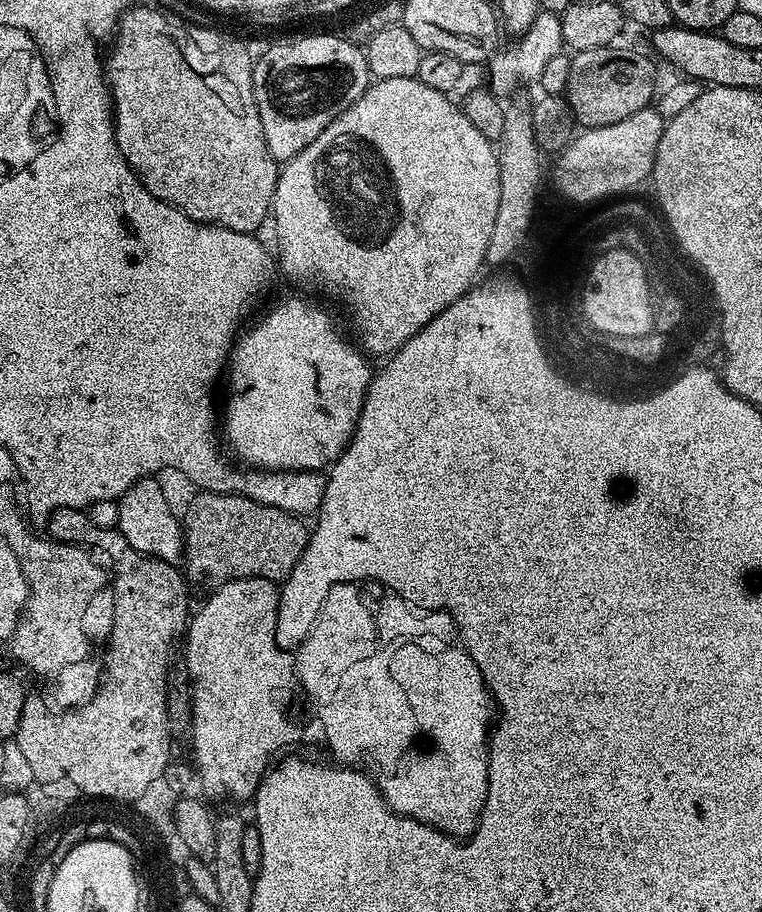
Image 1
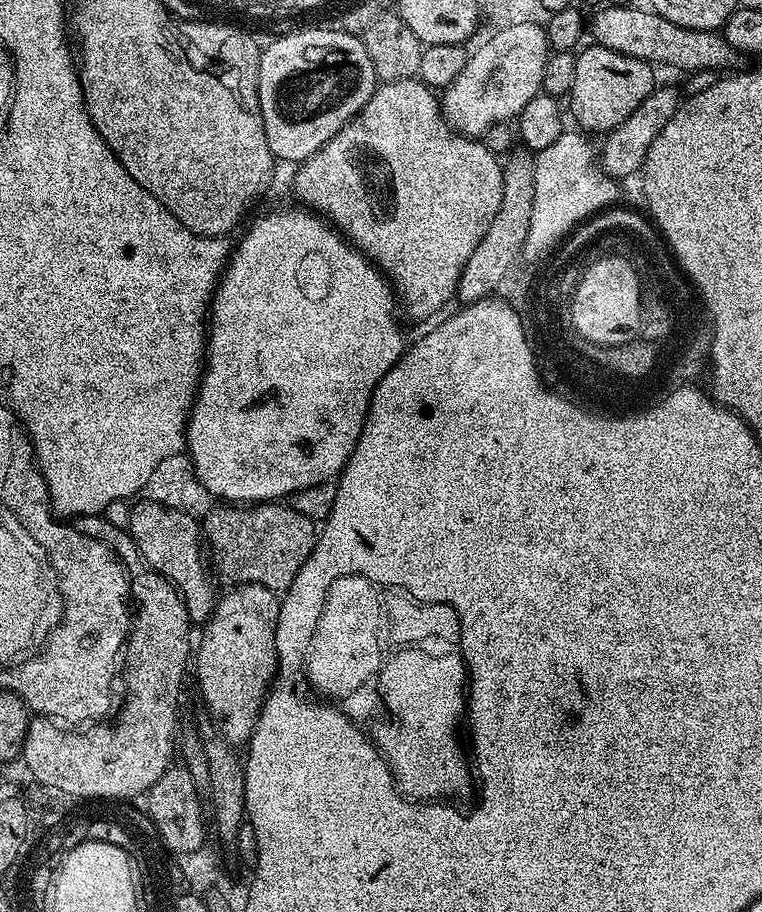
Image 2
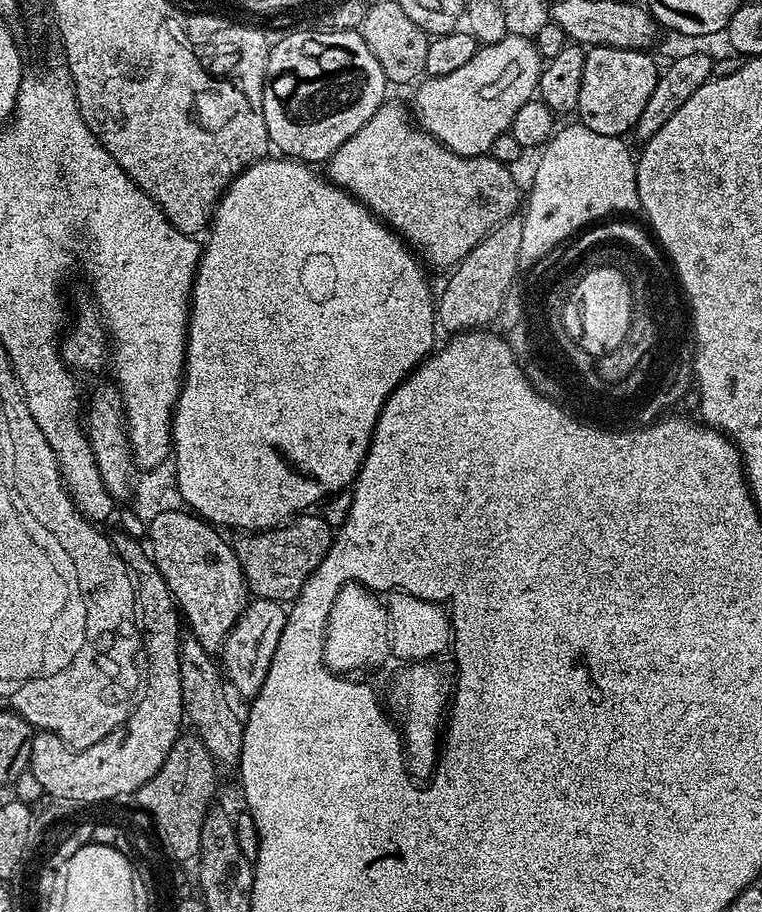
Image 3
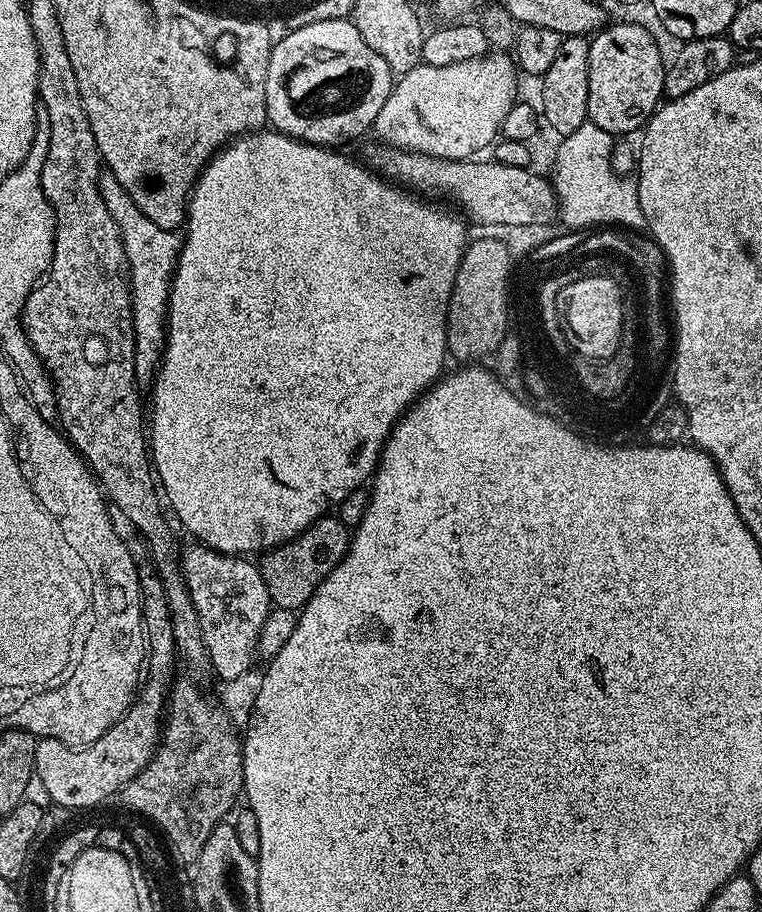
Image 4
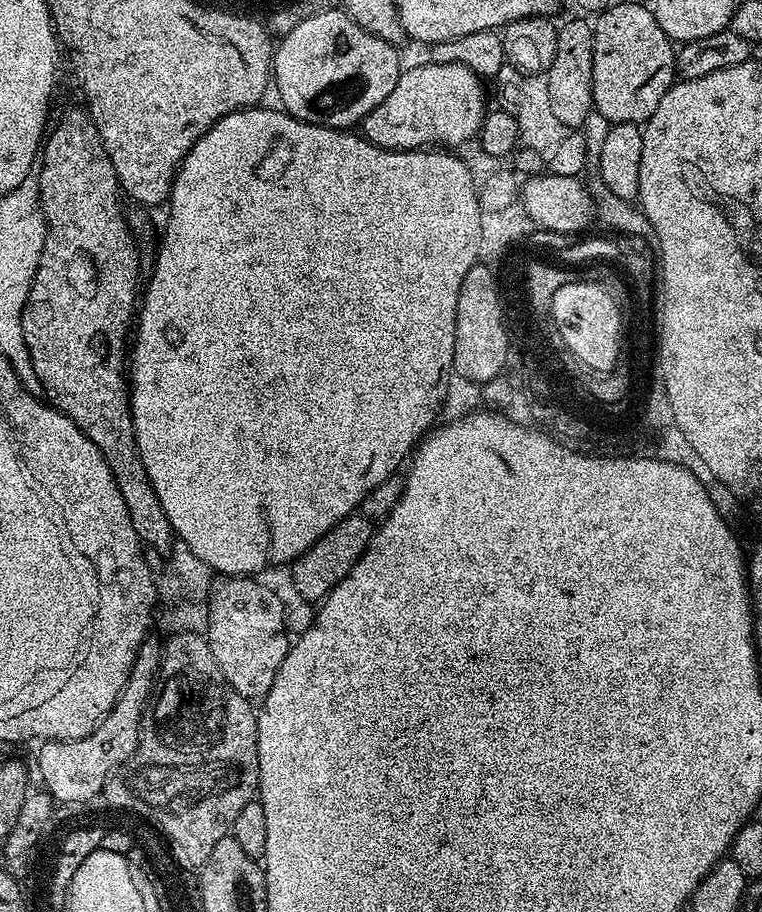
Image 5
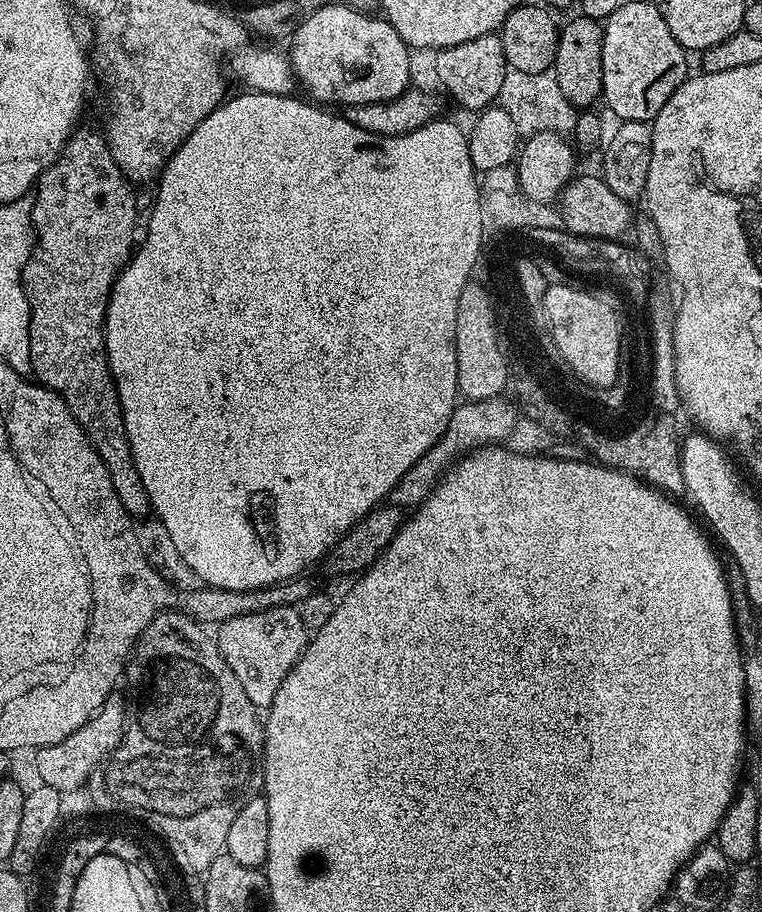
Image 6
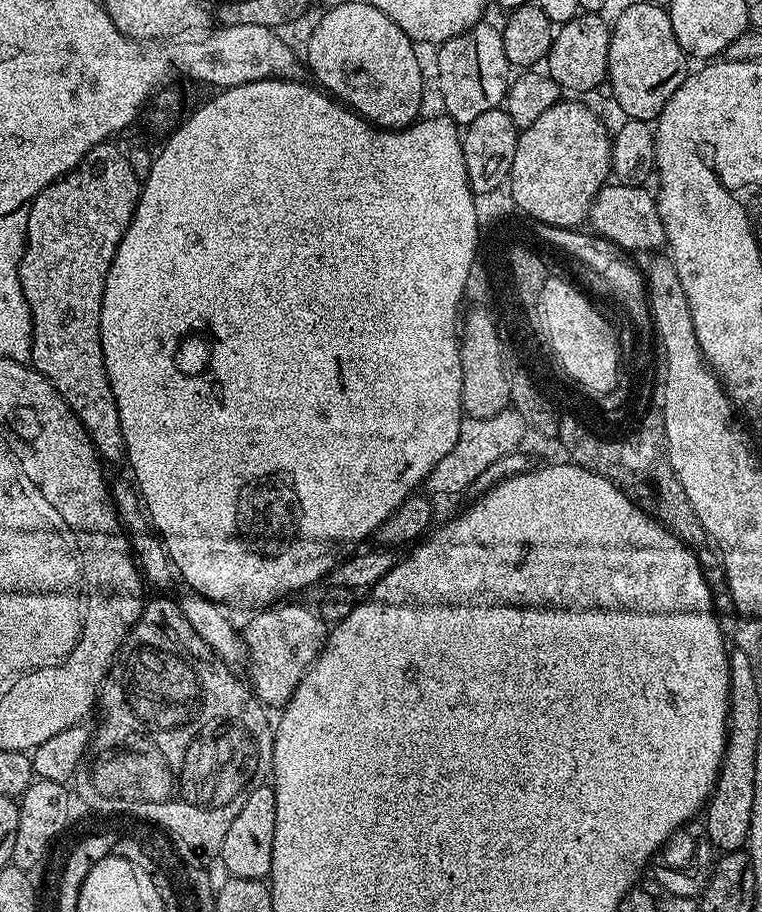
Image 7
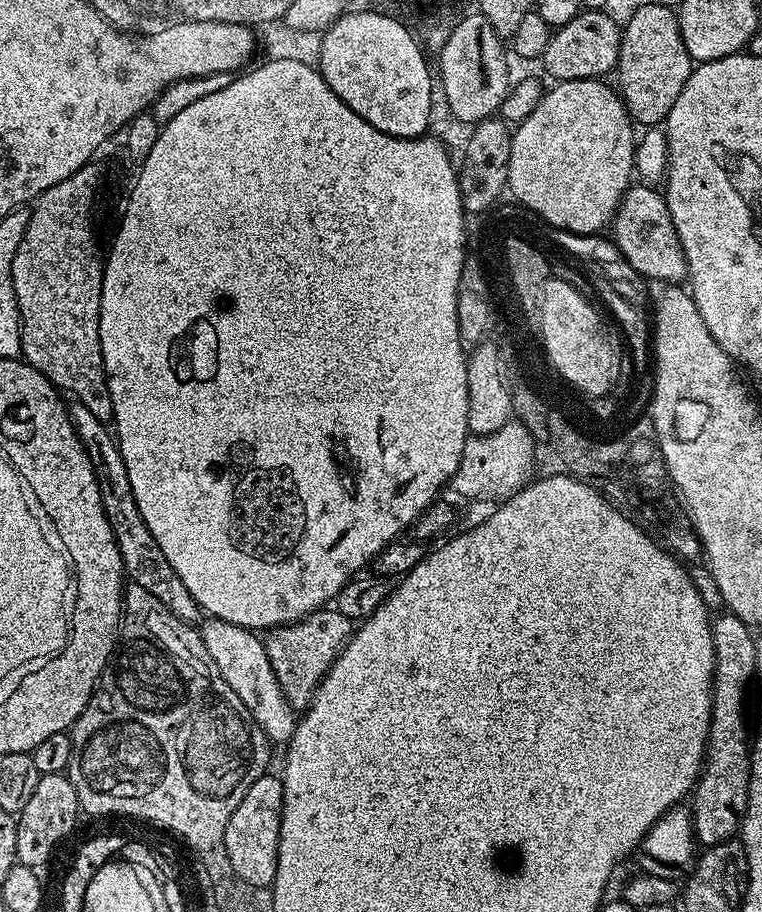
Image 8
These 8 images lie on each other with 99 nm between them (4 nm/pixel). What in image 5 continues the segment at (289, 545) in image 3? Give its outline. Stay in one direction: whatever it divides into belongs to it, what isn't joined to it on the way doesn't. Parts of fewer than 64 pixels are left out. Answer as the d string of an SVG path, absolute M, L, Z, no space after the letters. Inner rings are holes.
M353 514L338 522L326 534L322 534L322 538L314 542L310 550L306 550L290 565L292 584L296 587L295 595L302 600L323 601L328 591L342 578L346 578L346 574L358 562L358 558L362 558L366 546L372 540L373 531L373 521L367 516Z

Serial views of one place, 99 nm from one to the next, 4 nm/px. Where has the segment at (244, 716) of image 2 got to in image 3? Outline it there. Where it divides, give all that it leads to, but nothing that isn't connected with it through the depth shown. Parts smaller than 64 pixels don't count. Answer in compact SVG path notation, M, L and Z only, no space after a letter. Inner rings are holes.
M252 598L230 630L222 649L222 672L227 683L236 687L238 695L251 698L259 694L262 682L266 682L266 670L270 670L274 650L280 648L285 615L286 608L281 601Z

